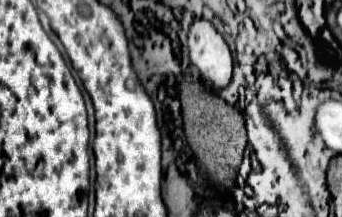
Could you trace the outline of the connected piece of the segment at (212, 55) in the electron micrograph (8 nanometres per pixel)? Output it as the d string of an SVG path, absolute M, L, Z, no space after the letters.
M195 19L189 27L189 55L199 69L203 81L213 89L223 89L231 83L233 57L213 23Z

